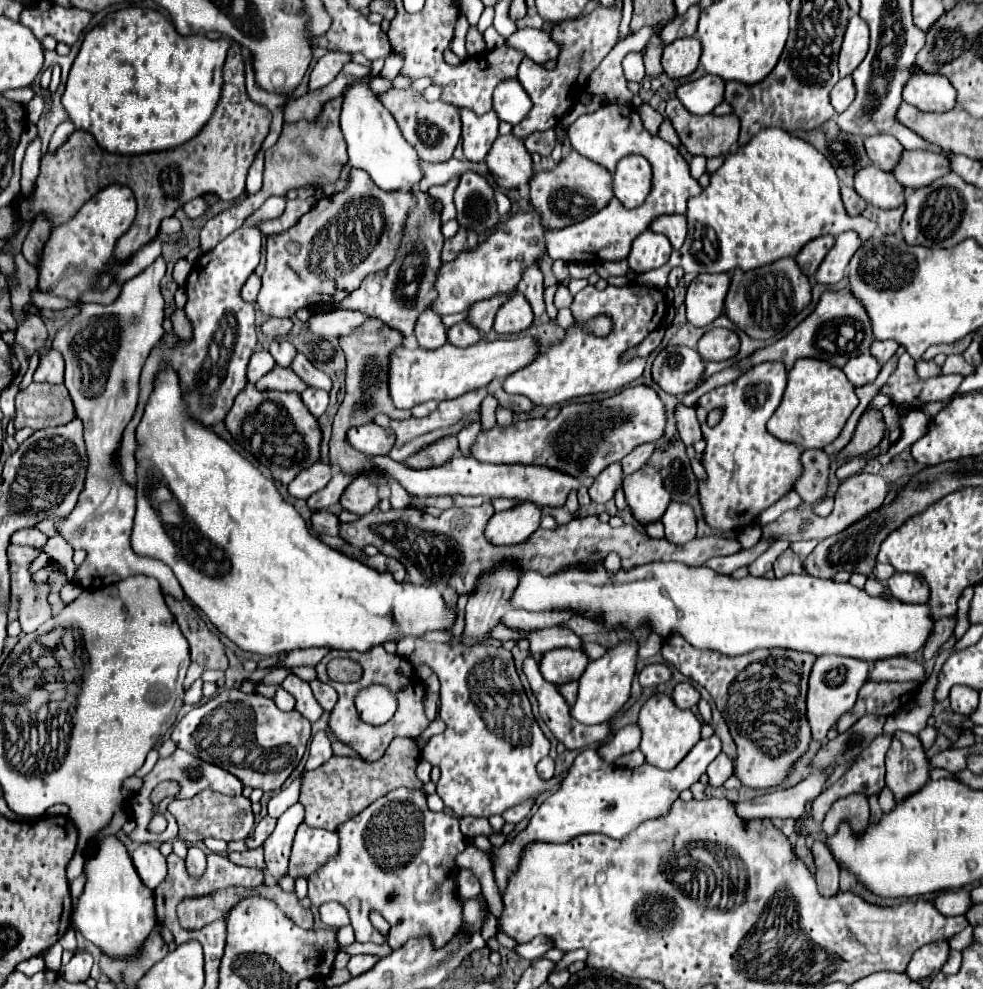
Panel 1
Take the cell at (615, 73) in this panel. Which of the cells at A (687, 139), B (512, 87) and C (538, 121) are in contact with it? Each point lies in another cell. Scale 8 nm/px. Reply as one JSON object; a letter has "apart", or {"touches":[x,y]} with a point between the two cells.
{"A":"apart","B":"apart","C":{"touches":[597,66]}}

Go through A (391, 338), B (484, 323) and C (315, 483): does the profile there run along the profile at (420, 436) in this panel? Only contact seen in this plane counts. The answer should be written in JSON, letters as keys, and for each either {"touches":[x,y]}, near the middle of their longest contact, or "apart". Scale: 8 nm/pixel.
{"A":{"touches":[389,416]},"B":"apart","C":"apart"}

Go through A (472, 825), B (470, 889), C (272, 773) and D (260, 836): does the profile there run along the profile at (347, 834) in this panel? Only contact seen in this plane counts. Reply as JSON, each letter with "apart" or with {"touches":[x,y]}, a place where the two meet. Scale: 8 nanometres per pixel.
{"A":{"touches":[461,831]},"B":{"touches":[457,884]},"C":"apart","D":"apart"}

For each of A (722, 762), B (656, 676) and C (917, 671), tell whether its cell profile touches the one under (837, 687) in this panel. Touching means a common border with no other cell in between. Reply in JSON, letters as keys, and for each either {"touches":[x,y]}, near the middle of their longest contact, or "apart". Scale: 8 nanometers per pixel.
{"A":"apart","B":"apart","C":{"touches":[868,672]}}

